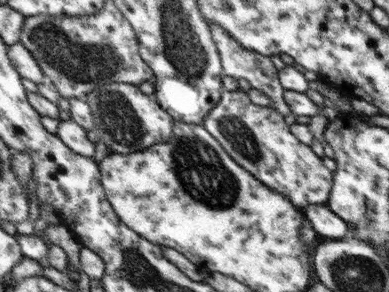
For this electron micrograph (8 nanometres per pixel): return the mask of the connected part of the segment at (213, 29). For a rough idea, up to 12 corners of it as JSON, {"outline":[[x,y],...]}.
{"outline":[[210,23],[224,74],[245,79],[280,115],[292,114],[270,56]]}

